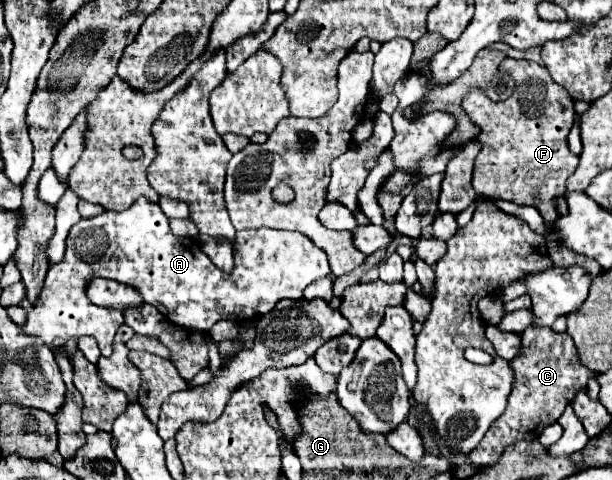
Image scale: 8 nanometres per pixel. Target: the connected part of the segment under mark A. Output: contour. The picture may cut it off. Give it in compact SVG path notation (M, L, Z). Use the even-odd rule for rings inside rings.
M139 198L133 202L131 208L123 212L109 212L103 210L101 214L81 220L75 224L67 236L67 250L65 258L61 264L51 266L45 278L45 286L41 288L37 306L31 306L27 310L27 322L23 330L29 336L41 338L41 342L47 342L47 346L55 346L55 342L65 342L71 336L93 336L99 344L99 350L103 356L111 354L113 346L113 336L118 327L124 323L122 311L118 309L105 309L89 302L85 288L87 282L95 276L101 278L113 278L117 282L123 282L127 286L133 286L139 290L146 303L157 306L165 318L175 322L177 326L185 326L191 330L209 330L217 320L247 320L247 318L257 318L275 308L275 304L283 298L287 300L301 300L303 290L315 282L317 278L329 276L329 262L325 258L325 252L315 246L309 238L297 234L297 232L287 232L287 230L269 230L269 228L259 228L259 230L241 230L235 236L235 268L231 276L223 274L211 260L203 254L201 246L197 240L191 238L179 238L173 236L169 230L169 220L161 212L159 204L149 202L147 198ZM83 258L95 258L93 262L85 262Z

